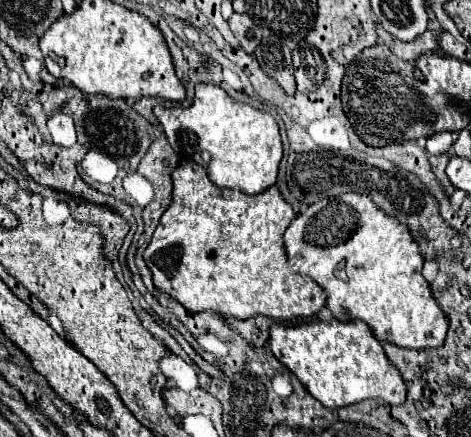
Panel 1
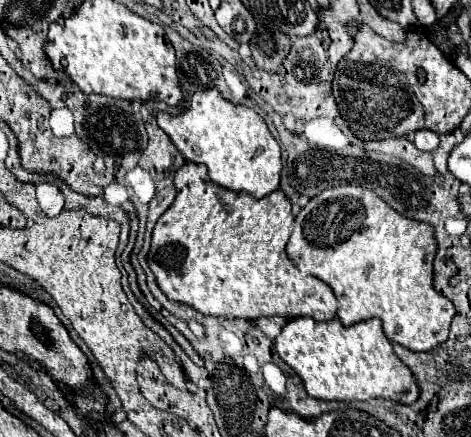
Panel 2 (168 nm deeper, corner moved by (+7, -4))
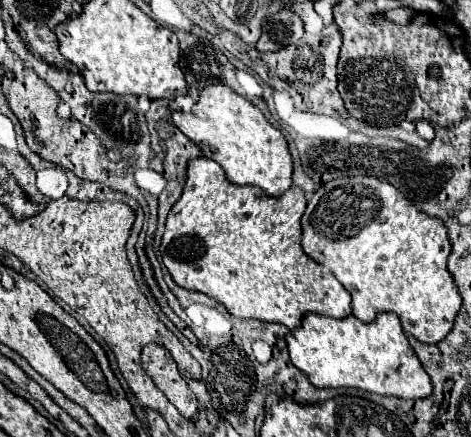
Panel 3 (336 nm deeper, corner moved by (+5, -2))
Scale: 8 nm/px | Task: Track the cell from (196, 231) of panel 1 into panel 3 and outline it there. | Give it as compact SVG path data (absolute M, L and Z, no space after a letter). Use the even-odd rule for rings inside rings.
M198 157L188 165L188 181L182 197L174 203L166 219L166 231L160 255L174 281L192 291L202 291L220 301L234 317L282 323L294 329L306 313L328 317L346 317L352 313L352 297L326 265L318 265L302 251L300 217L306 209L306 197L300 187L290 187L282 197L270 197L258 187L240 187L226 181L224 169L208 159Z

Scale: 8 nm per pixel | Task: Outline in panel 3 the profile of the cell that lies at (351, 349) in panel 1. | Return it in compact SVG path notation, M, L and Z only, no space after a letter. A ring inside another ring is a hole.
M310 313L302 319L300 327L292 329L286 335L286 343L290 349L292 363L308 375L308 379L314 387L320 387L320 389L322 387L358 387L358 389L364 389L370 393L392 395L398 399L424 399L432 393L430 375L424 371L412 345L408 343L408 337L406 337L396 313L380 313L370 323L360 321L354 315L348 315L344 319L332 319L332 317Z

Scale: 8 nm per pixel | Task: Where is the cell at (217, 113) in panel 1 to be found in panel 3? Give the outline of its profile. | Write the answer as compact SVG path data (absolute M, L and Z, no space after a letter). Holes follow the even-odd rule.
M208 85L198 103L188 111L172 113L174 125L190 137L206 157L214 159L228 175L232 183L256 185L268 195L282 195L292 187L294 161L288 149L288 141L280 129L272 127L264 113L248 99L240 97L226 85Z

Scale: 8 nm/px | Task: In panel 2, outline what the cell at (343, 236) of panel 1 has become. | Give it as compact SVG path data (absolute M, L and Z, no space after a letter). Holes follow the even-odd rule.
M357 183L325 189L312 197L294 219L294 231L286 245L288 259L304 273L322 279L330 285L338 299L338 319L342 325L358 323L370 317L382 321L384 335L392 343L400 343L410 351L432 351L448 339L454 305L432 287L432 261L436 241L432 227L426 223L396 215L372 189Z

